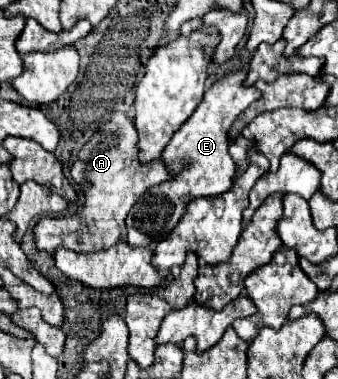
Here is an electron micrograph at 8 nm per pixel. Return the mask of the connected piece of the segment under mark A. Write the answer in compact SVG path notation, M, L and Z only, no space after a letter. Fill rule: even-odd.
M114 112L110 120L92 136L88 146L78 152L76 162L72 164L72 180L86 196L84 208L64 218L42 218L34 228L38 248L54 254L58 246L66 246L74 252L114 246L126 236L124 220L134 202L144 194L144 184L148 190L150 186L166 182L166 178L170 178L170 170L166 170L166 162L162 162L162 158L146 162L144 178L144 164L138 162L138 132L134 130L134 122L126 112Z

